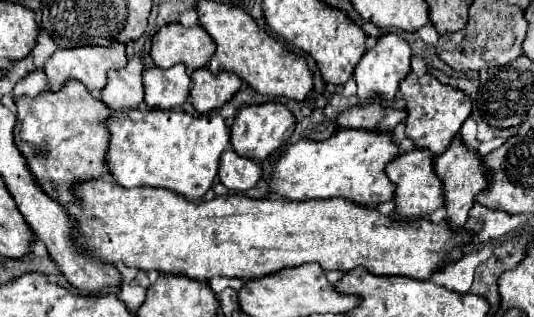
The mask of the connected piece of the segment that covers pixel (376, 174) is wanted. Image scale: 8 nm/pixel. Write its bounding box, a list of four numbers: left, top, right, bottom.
[270,129,400,207]

